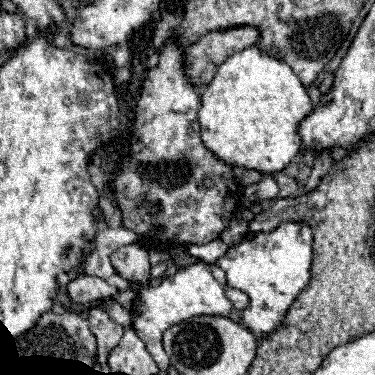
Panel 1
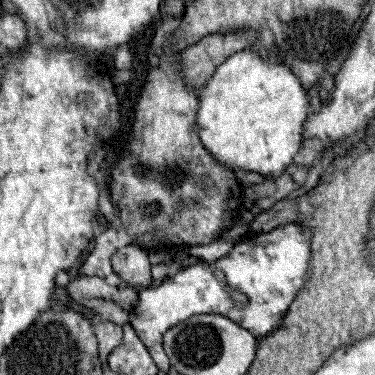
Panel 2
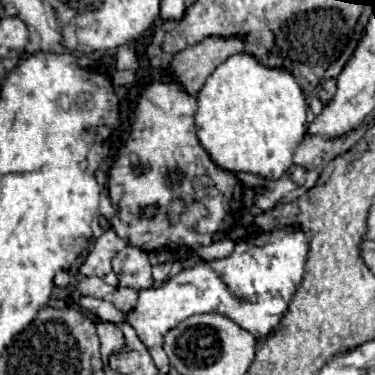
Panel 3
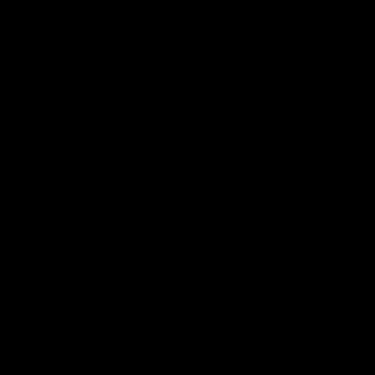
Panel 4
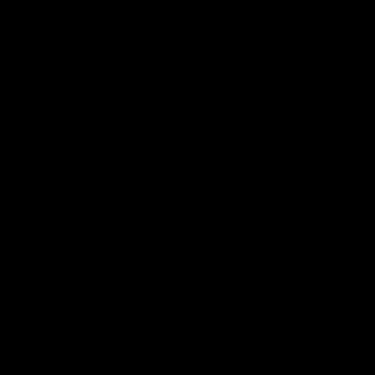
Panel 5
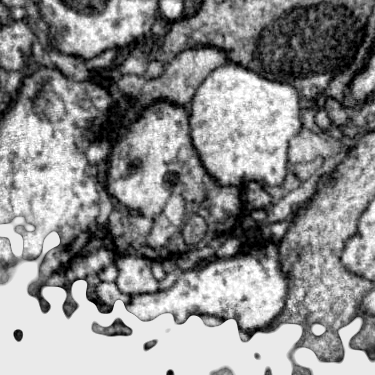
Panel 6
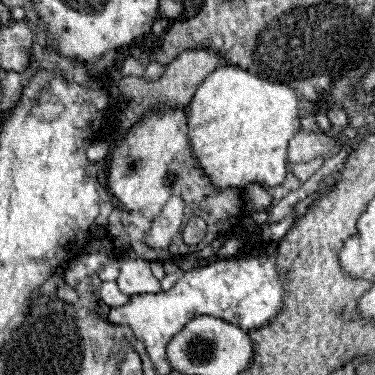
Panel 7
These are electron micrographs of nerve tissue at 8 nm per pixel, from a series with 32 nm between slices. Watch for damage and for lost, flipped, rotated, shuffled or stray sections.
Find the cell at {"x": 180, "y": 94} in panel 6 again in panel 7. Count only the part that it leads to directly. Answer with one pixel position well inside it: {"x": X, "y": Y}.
{"x": 175, "y": 90}

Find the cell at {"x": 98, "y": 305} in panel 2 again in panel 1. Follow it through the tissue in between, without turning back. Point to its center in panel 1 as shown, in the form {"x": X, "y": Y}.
{"x": 122, "y": 316}

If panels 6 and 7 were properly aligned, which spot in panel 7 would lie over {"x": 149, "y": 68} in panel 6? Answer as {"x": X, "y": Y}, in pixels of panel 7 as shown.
{"x": 149, "y": 68}

